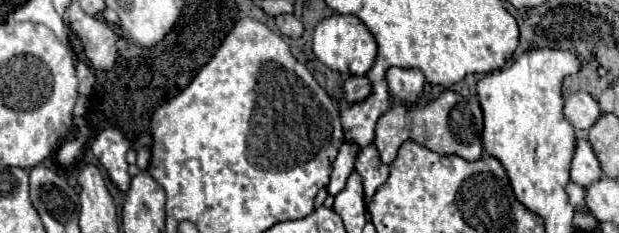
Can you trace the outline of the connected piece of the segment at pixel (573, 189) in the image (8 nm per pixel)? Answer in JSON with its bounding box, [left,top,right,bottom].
[566,182,588,212]

